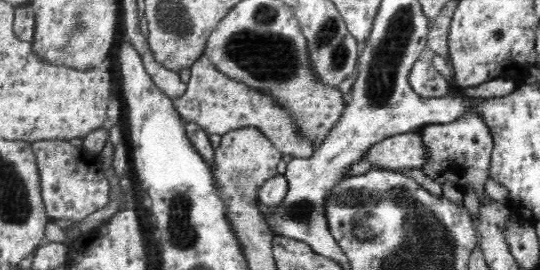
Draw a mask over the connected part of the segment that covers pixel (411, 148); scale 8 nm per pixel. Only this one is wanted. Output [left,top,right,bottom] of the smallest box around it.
[365,129,429,173]

